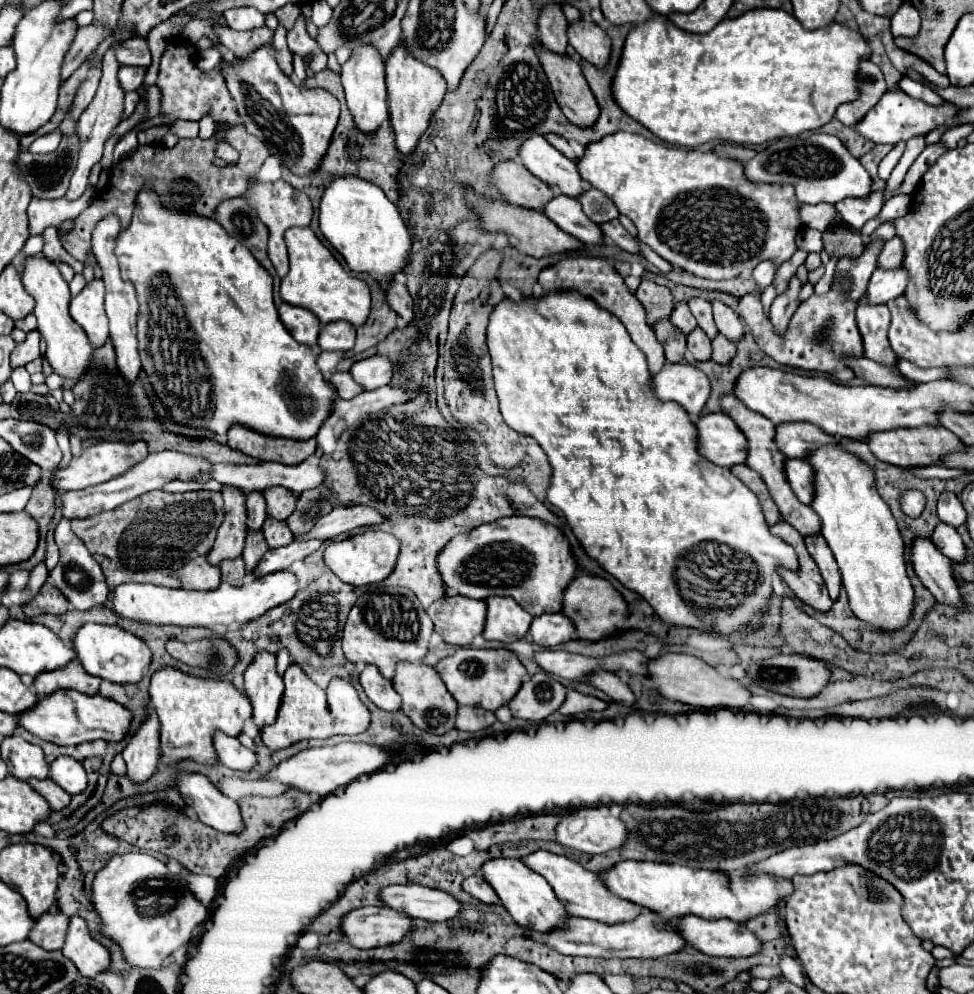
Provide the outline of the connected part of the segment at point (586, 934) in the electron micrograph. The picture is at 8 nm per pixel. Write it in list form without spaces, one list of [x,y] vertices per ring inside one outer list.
[[[640,914],[632,922],[620,922],[614,926],[604,926],[604,922],[592,922],[588,918],[576,918],[572,916],[572,926],[568,930],[558,930],[556,934],[532,934],[530,930],[524,930],[518,926],[528,938],[536,938],[536,942],[544,942],[546,946],[552,946],[560,954],[570,956],[598,956],[598,958],[660,958],[672,952],[678,952],[686,942],[666,930],[654,928],[654,914]]]

